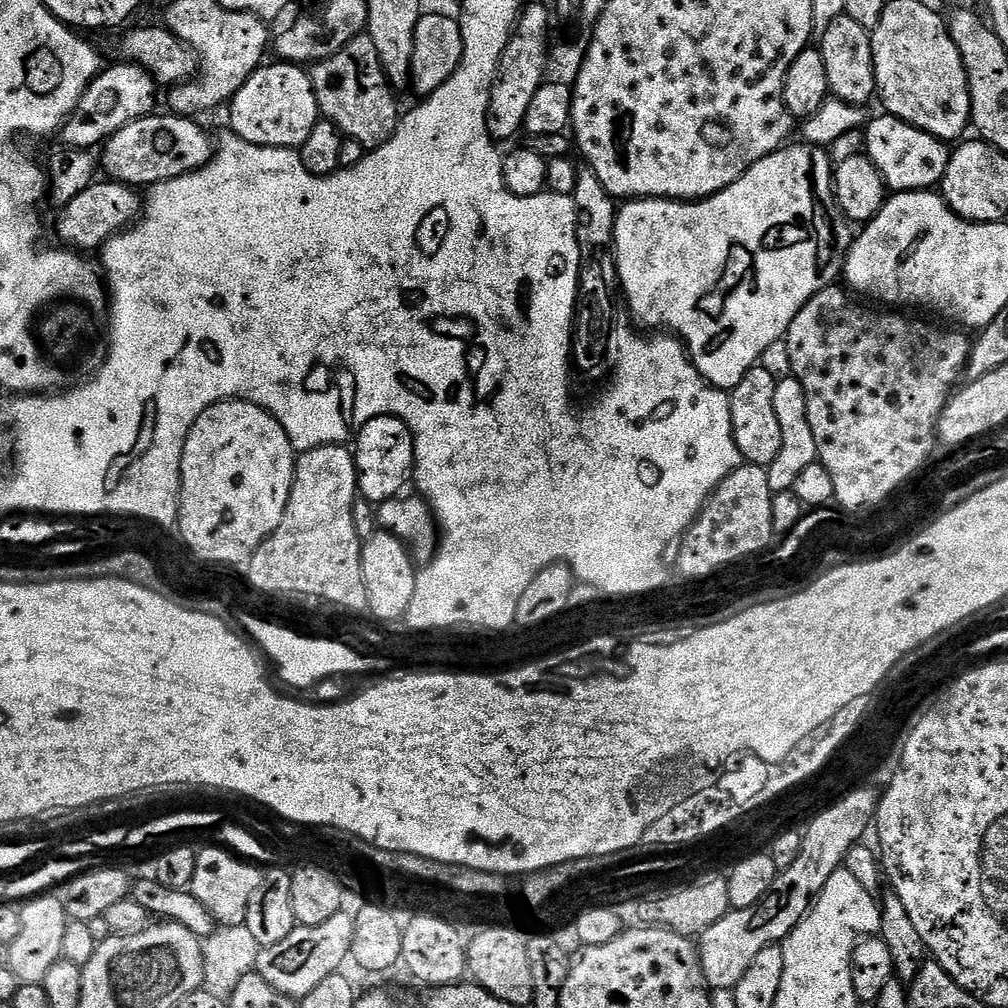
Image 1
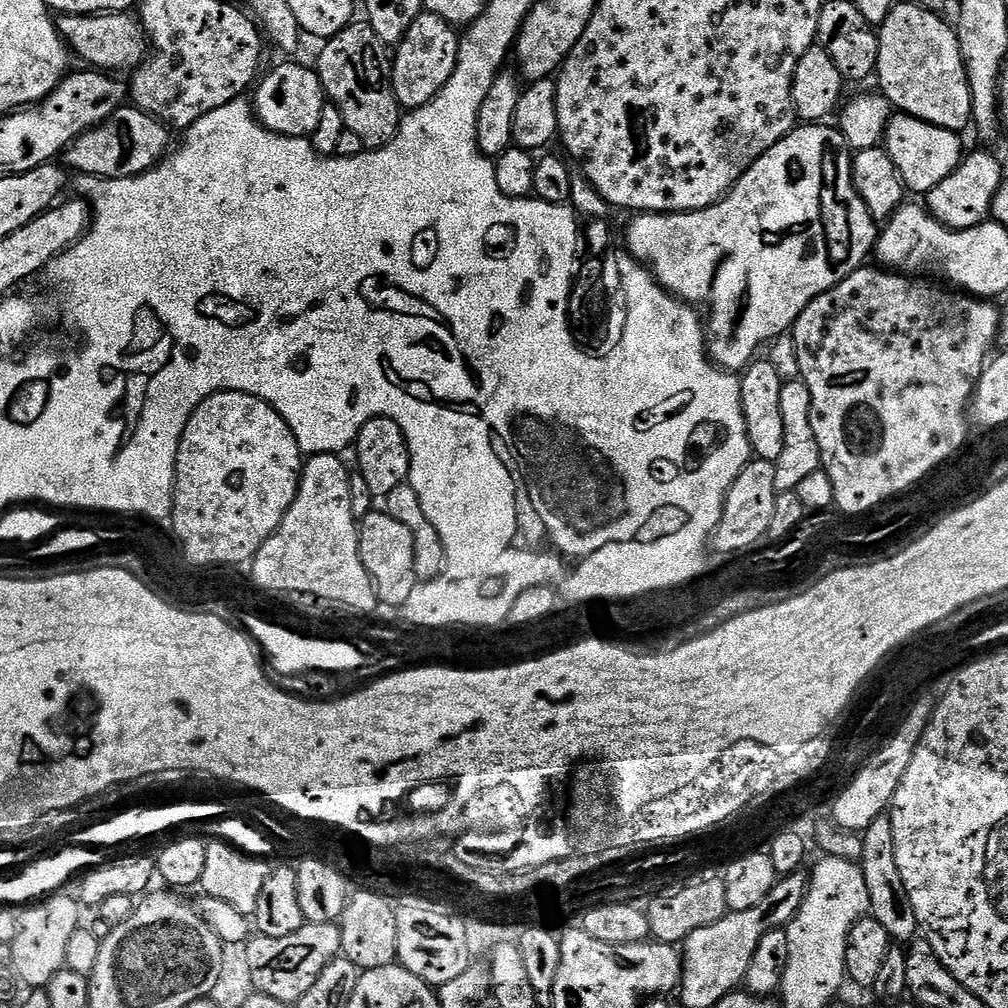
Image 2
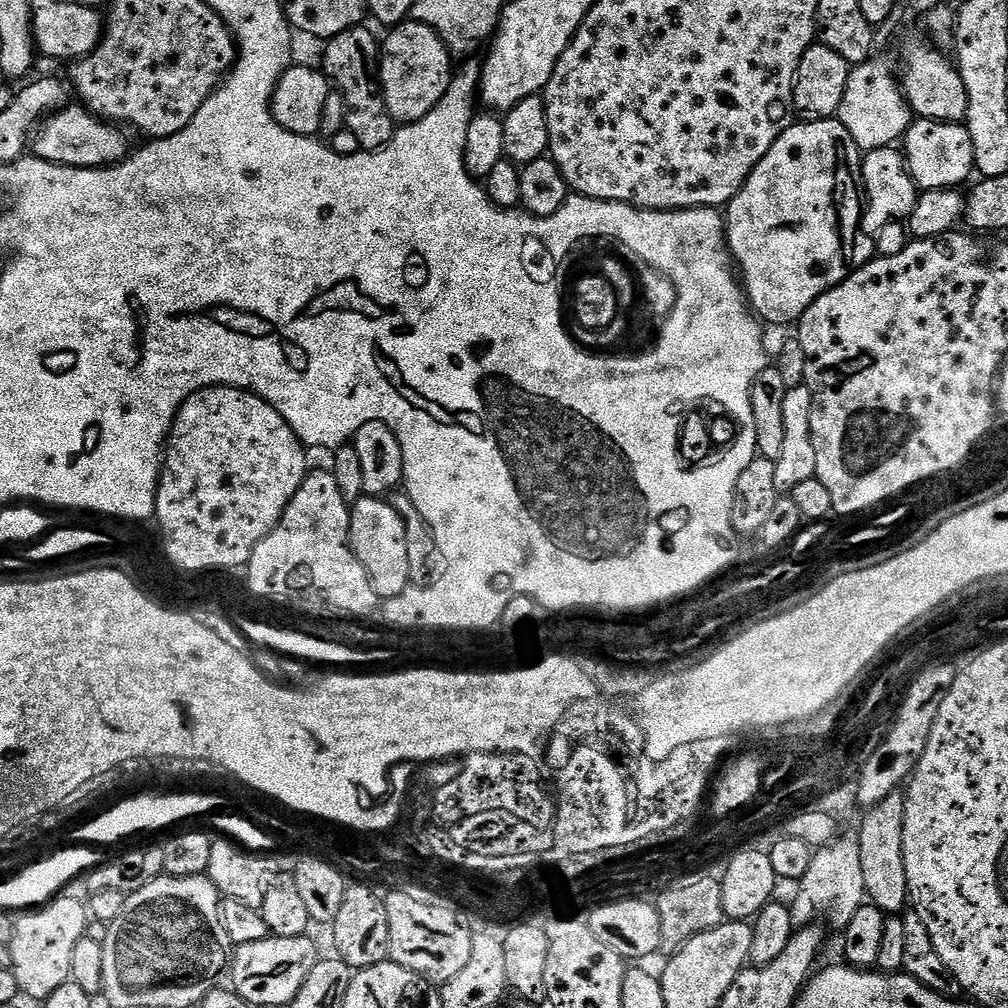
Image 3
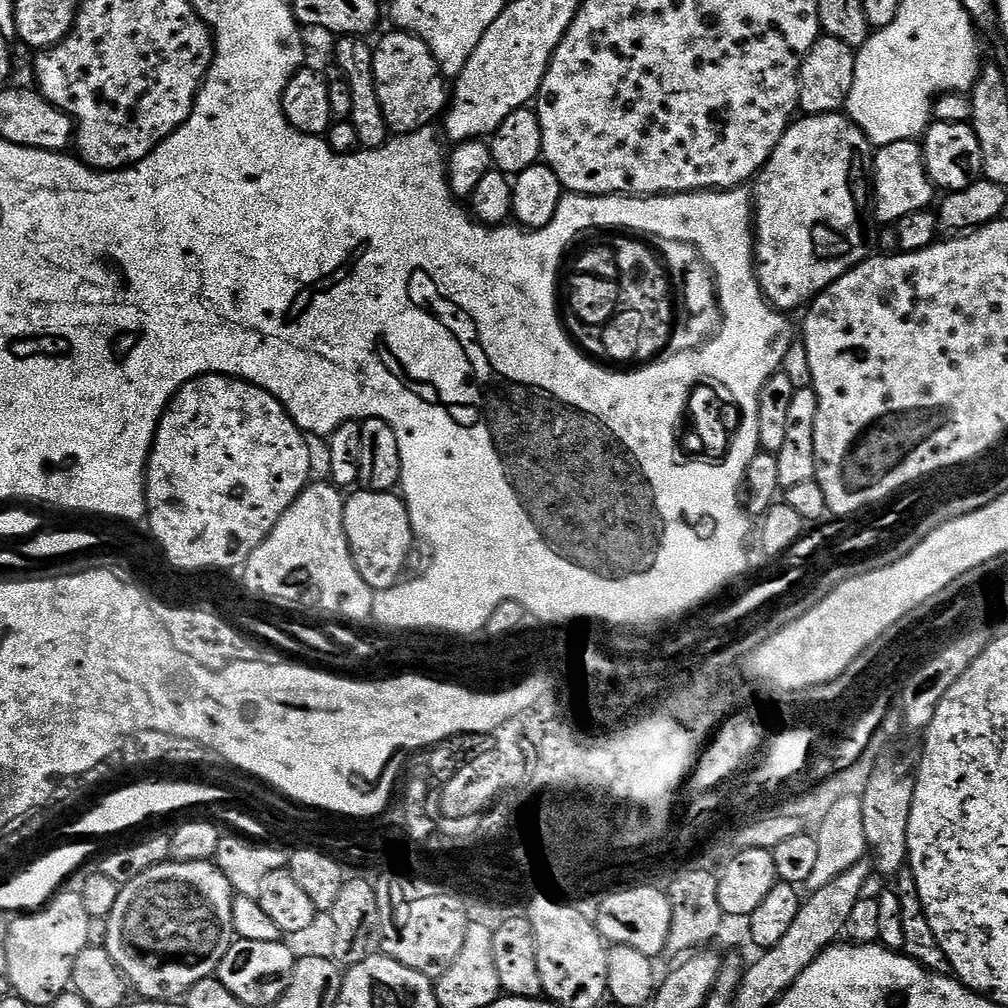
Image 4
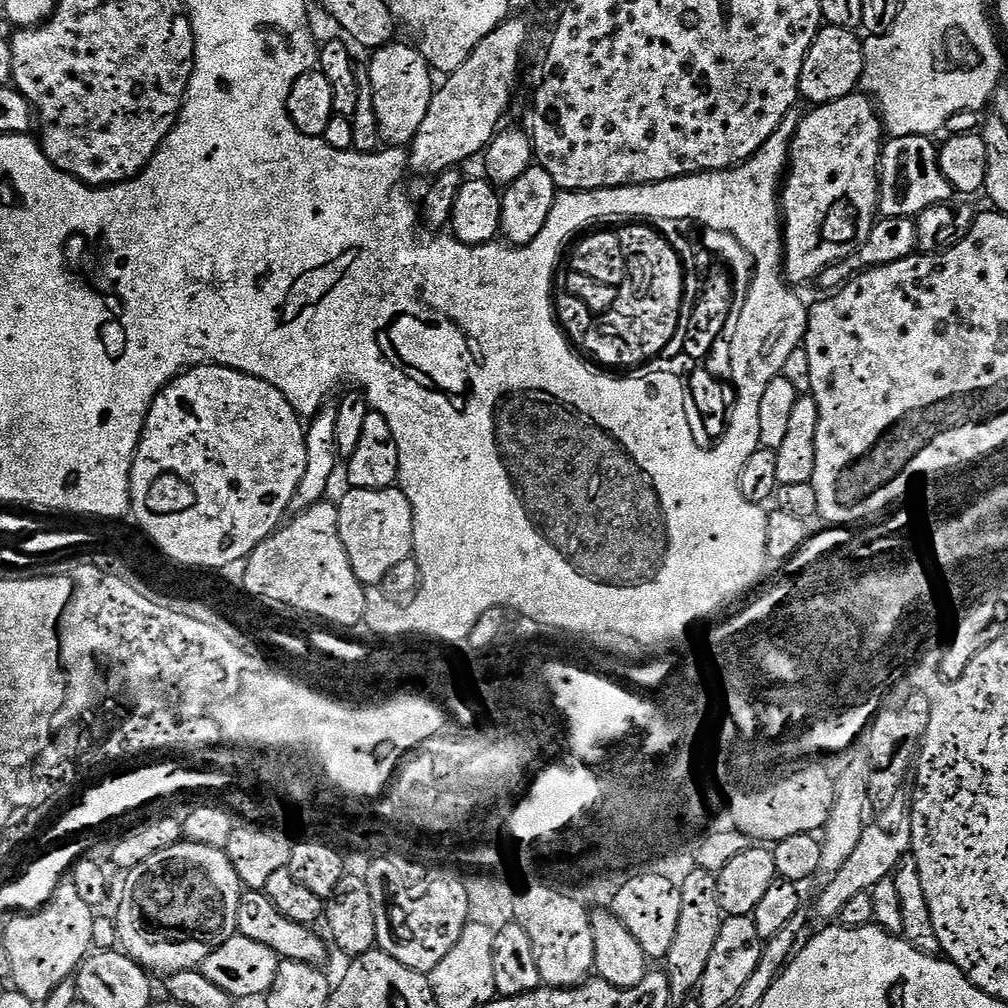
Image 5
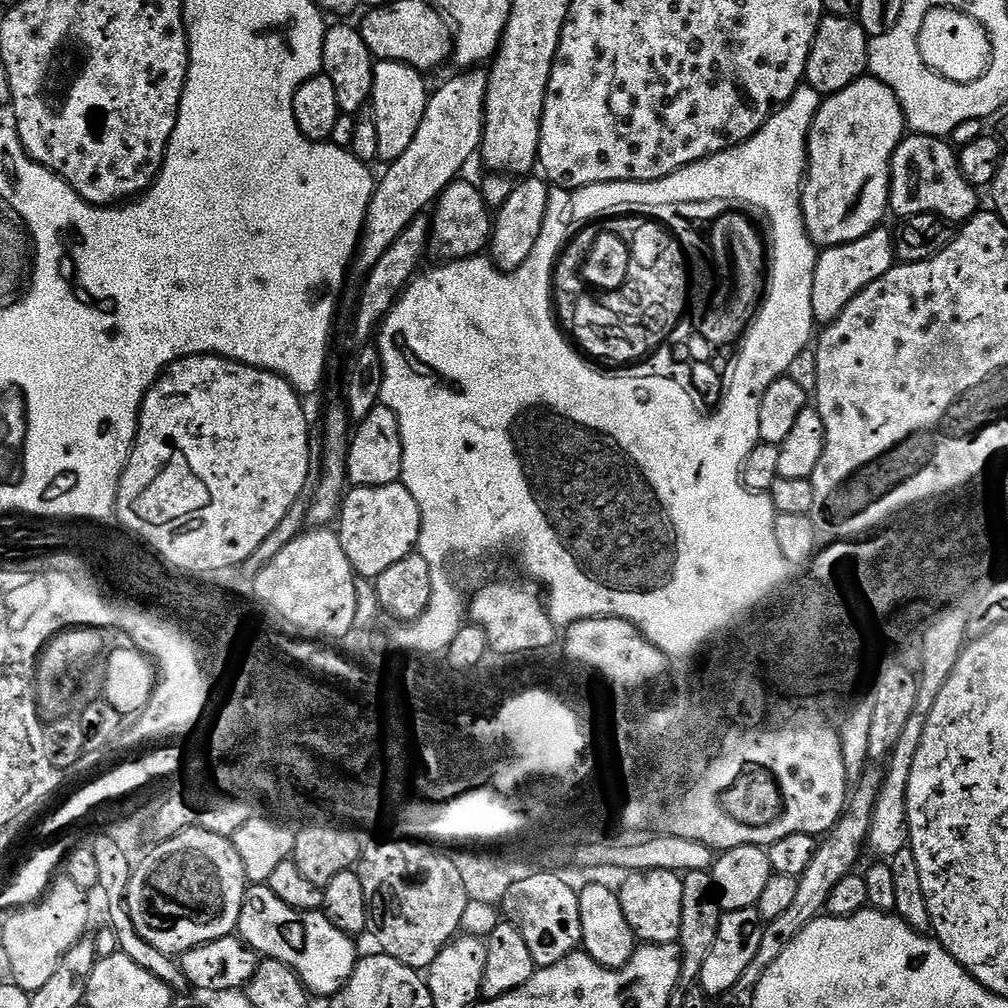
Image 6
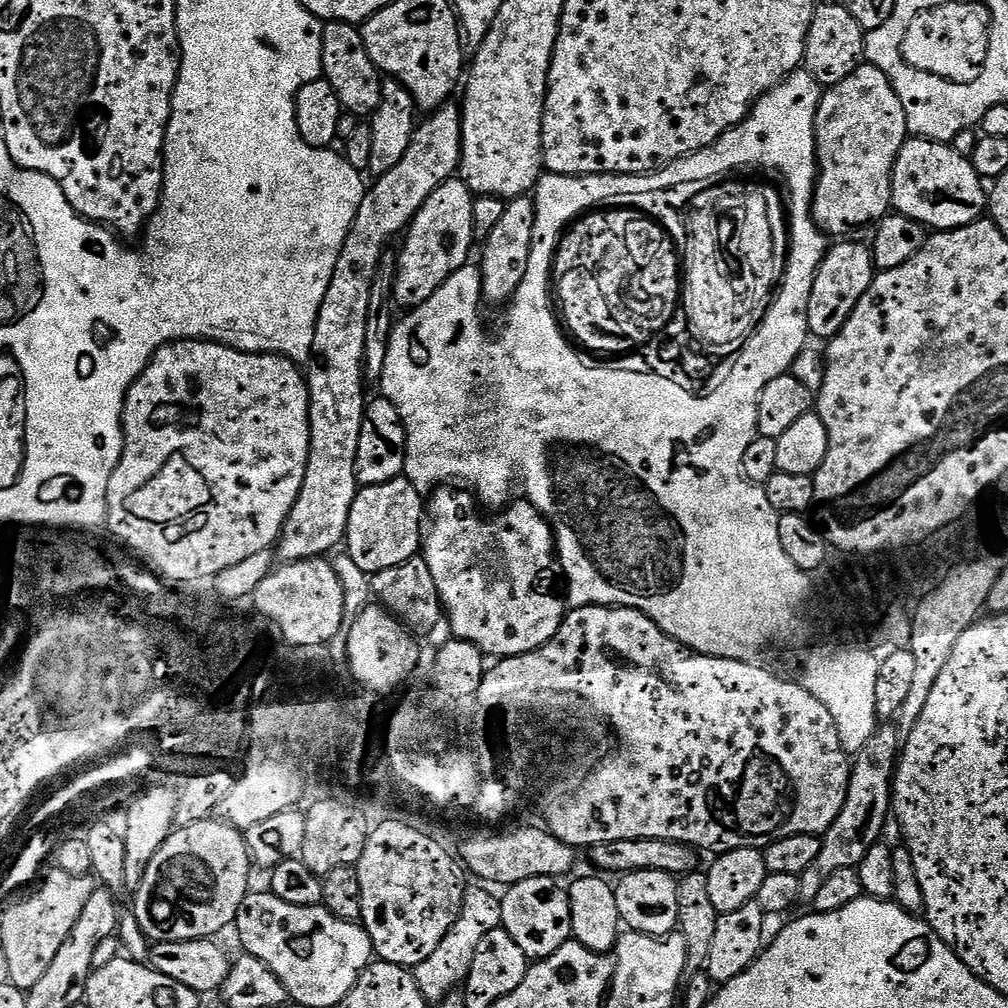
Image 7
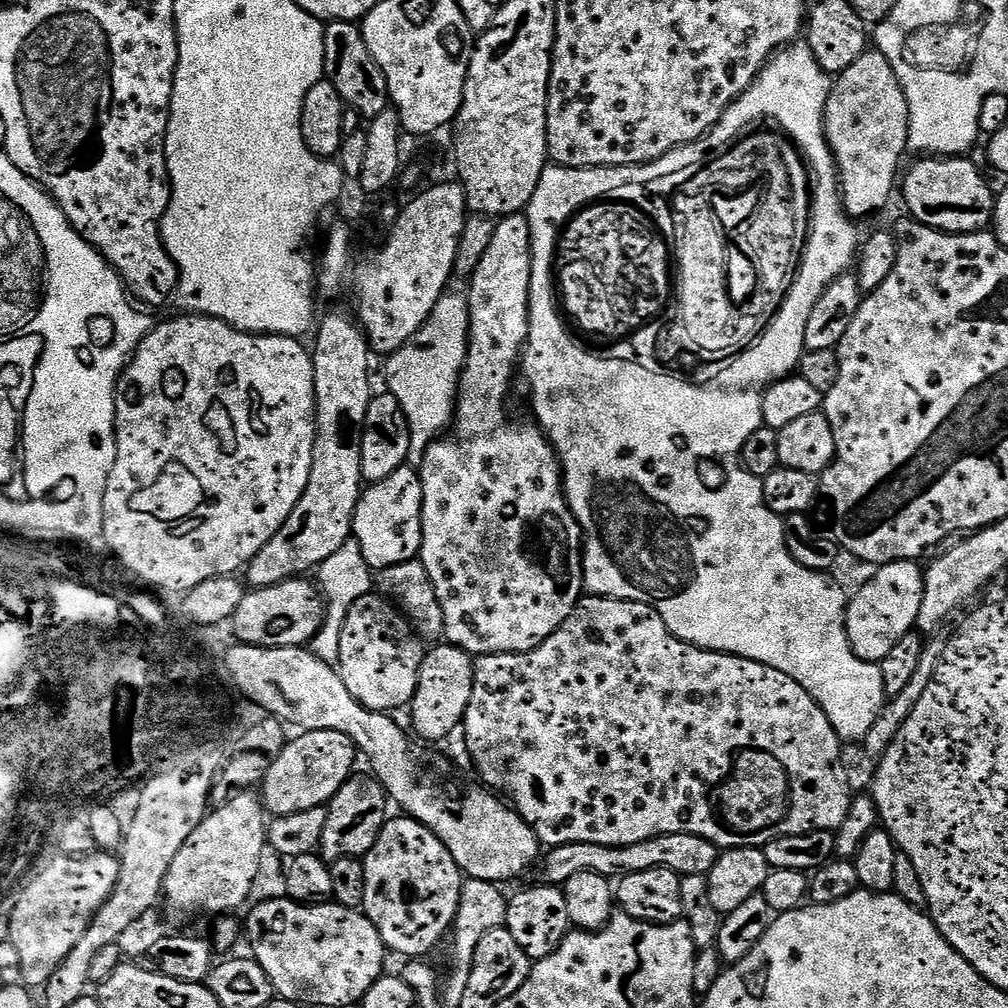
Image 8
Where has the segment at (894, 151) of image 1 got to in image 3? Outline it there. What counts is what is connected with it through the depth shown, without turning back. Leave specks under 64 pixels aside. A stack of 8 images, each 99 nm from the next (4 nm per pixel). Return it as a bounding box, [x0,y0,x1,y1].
[902,119,976,192]

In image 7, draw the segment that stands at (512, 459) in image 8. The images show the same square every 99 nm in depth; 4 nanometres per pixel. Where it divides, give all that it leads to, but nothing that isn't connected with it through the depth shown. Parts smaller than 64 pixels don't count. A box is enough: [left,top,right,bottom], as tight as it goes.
[422,195,566,658]

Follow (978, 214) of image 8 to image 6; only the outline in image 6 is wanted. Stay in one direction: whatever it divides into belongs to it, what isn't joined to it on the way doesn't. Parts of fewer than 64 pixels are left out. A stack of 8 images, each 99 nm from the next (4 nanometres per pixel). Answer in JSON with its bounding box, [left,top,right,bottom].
[888,134,978,222]

